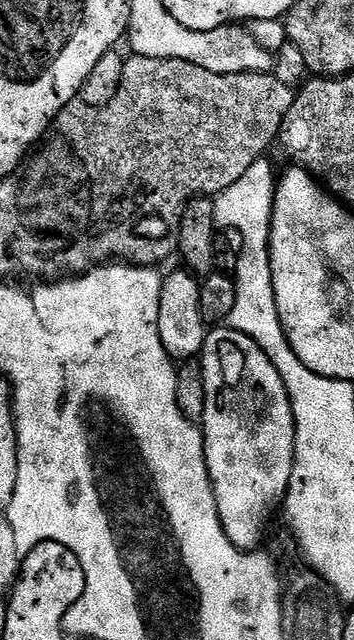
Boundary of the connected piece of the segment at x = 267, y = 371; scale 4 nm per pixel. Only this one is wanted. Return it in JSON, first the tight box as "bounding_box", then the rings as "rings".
{"bounding_box":[199,326,295,553],"rings":[[[217,326],[206,335],[204,344],[200,345],[199,363],[203,370],[203,382],[205,383],[205,413],[200,423],[203,425],[203,435],[205,437],[205,461],[209,471],[209,481],[213,484],[213,493],[217,502],[217,512],[221,515],[221,525],[231,543],[241,549],[242,553],[256,552],[262,547],[261,539],[265,536],[265,531],[269,528],[269,519],[273,516],[273,511],[280,509],[285,502],[285,496],[289,492],[289,483],[293,473],[293,459],[295,458],[295,422],[293,421],[293,407],[289,401],[289,395],[285,389],[283,378],[279,370],[263,354],[263,350],[247,334],[228,326]]]}

